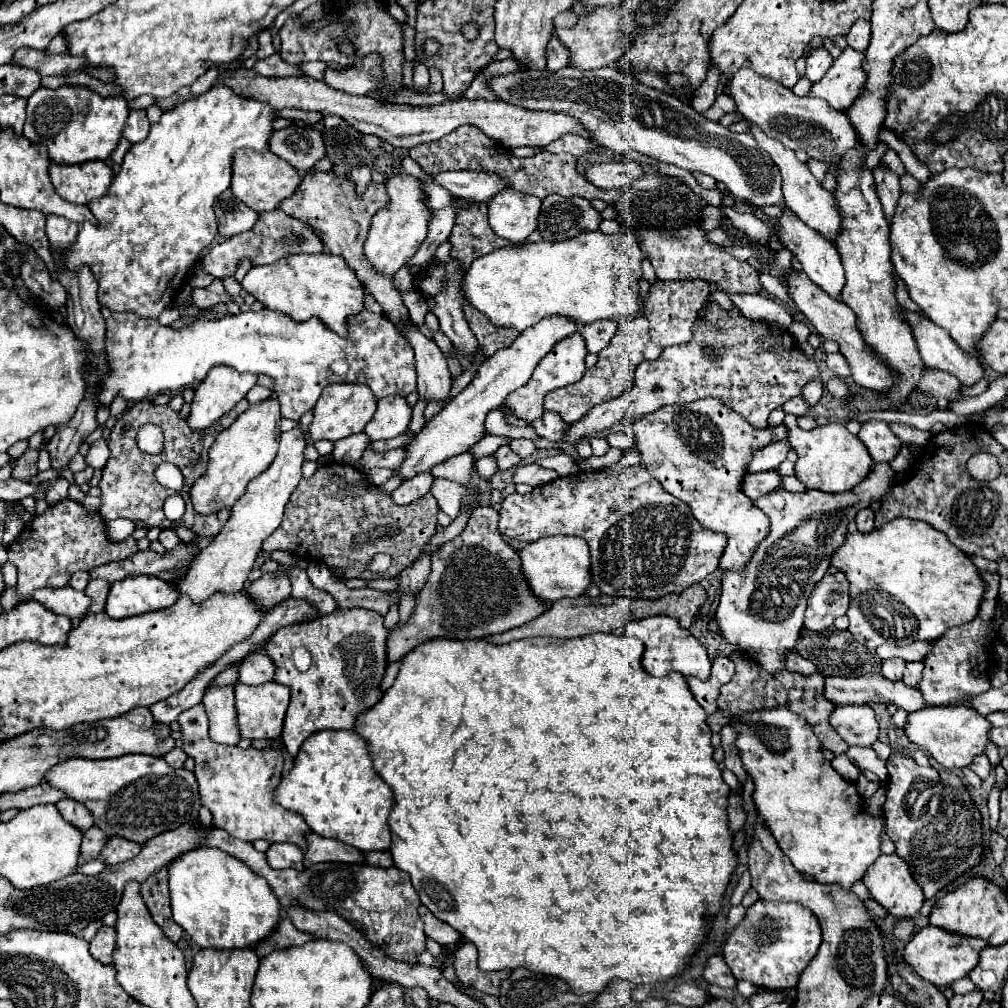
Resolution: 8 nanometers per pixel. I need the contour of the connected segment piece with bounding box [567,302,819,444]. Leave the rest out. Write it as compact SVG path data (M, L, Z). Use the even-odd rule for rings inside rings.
M707 302L699 310L699 318L703 320L703 324L693 326L691 342L665 348L657 360L643 360L637 368L633 386L627 392L623 392L621 396L595 406L583 420L571 424L567 430L567 442L575 444L583 436L591 438L593 434L601 434L603 430L607 430L613 422L621 420L623 416L639 418L653 410L659 410L661 406L675 404L675 402L685 404L691 400L699 400L703 396L715 396L715 398L723 400L723 404L727 404L731 410L741 414L753 428L767 428L767 418L775 408L779 408L787 400L799 396L801 388L805 384L819 380L819 370L817 370L815 360L803 354L797 340L787 330L767 324L763 320L749 320L741 314L739 308L725 310L717 302ZM705 350L713 350L715 358L707 358Z

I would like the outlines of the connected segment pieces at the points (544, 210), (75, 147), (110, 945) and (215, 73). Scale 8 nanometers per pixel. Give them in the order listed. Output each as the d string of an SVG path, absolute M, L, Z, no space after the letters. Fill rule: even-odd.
M551 194L543 200L541 206L541 214L539 214L539 232L543 236L543 240L549 242L559 242L559 240L567 240L573 238L581 232L589 232L589 230L597 230L601 222L601 214L581 196L559 196L559 194Z
M61 86L57 90L37 88L27 100L27 120L23 134L45 146L49 158L57 164L81 164L89 160L107 160L123 138L123 126L129 106L123 96L101 98L87 86Z
M101 926L99 932L95 934L95 938L91 940L89 946L89 954L99 960L101 964L111 964L111 950L115 948L115 928L107 928Z
M209 68L203 76L199 76L199 80L195 80L195 84L191 86L191 94L199 96L203 92L207 92L209 88L213 88L217 84L219 78L219 68Z

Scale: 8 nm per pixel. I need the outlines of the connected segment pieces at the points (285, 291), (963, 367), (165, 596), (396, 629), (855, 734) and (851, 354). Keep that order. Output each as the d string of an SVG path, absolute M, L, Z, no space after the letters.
M329 252L293 254L273 264L253 266L245 274L241 286L253 294L255 300L263 304L263 308L283 312L295 322L317 316L341 336L347 334L347 316L359 314L363 310L363 286L359 278L341 256L333 256Z
M903 310L903 316L907 316L907 322L913 326L913 336L921 350L925 366L939 368L955 376L965 386L973 386L985 376L981 360L963 352L955 340L951 340L947 330L939 328L929 318L911 314L907 310Z
M133 576L117 580L107 596L105 614L115 620L173 606L179 598L175 586L153 576Z
M477 506L465 530L455 536L453 540L445 542L433 556L431 556L431 576L427 578L425 586L417 594L415 610L405 626L393 626L387 636L387 664L399 660L403 654L411 652L417 644L431 640L431 638L485 638L493 636L505 630L511 630L519 624L525 624L539 616L547 606L531 596L531 590L527 588L527 582L523 580L519 554L513 550L499 534L497 530L499 512L493 506Z
M865 704L835 706L829 724L851 746L871 746L879 734L875 712Z
M793 268L785 270L781 280L787 284L787 292L789 298L797 304L797 308L805 314L805 318L815 326L815 330L823 336L823 338L831 338L835 342L839 342L841 352L847 356L849 368L851 368L851 378L855 380L855 384L871 388L871 390L887 390L891 386L889 380L889 368L885 368L883 364L879 364L879 360L873 360L873 356L867 352L867 346L863 344L859 330L855 330L855 314L839 300L833 300L827 292L823 292L819 286L815 286L811 280L807 280L805 272L797 272Z

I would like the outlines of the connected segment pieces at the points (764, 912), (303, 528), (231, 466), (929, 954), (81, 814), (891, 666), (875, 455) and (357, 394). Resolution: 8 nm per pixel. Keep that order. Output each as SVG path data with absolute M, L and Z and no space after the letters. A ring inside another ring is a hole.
M757 900L745 920L729 936L723 956L733 976L765 990L795 988L799 974L807 968L821 944L821 928L813 912L801 904Z
M329 462L311 478L301 478L285 508L283 524L263 542L265 552L285 550L305 560L321 560L331 570L349 578L395 578L403 568L419 558L425 542L435 534L437 500L433 494L415 500L415 504L399 506L391 502L391 494L369 484L365 474L349 464ZM379 552L393 558L391 568L383 574L365 570L365 564Z
M267 398L263 402L251 404L229 428L225 428L217 436L209 452L209 466L205 476L201 476L191 486L191 500L197 514L211 514L221 508L233 506L239 496L243 496L247 482L269 468L279 444L279 420L279 400Z
M925 926L921 928L905 946L903 950L903 960L927 982L935 984L937 988L949 986L955 980L967 976L971 968L975 968L979 960L979 948L985 948L983 940L979 938L967 938L967 936L955 936L951 932L943 932L935 926Z
M63 798L63 800L59 800L55 806L57 806L59 814L63 816L63 820L69 822L69 824L73 824L73 826L79 828L81 832L87 832L87 828L93 826L93 824L91 824L91 816L87 816L87 810L83 808L83 804L75 804L73 800Z
M885 660L881 664L881 674L887 678L887 680L901 680L901 674L903 674L903 668L905 668L905 660Z
M869 420L861 426L857 436L865 444L873 462L891 462L901 448L901 440L889 430L887 422Z
M331 384L323 390L323 396L317 400L313 408L313 422L309 426L309 434L313 440L331 440L337 442L351 434L363 432L367 422L373 418L377 408L377 398L367 386L361 384Z

